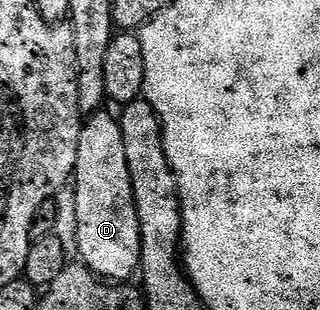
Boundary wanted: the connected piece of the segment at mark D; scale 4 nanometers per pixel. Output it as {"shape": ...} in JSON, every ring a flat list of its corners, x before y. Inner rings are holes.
{"shape":[[98,112,90,115,82,123,79,132,79,143,77,144,77,160,75,161,75,173,73,175,73,186,75,182,75,246,79,249,78,261,86,266,90,273,94,274,96,279,102,280,107,284,119,284,115,282,127,282,131,277,136,277,143,261,143,241,141,240,141,230,139,228,139,217,135,207,135,193,131,187,131,164,125,156,125,144,123,143,123,133,119,127,118,121,110,118,106,112]]}

